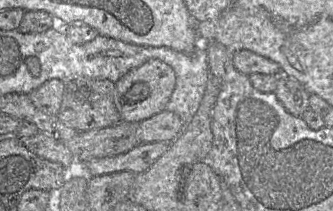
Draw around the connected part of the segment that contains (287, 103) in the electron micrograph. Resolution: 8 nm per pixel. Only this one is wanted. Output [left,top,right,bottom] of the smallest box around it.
[275,75,310,117]

